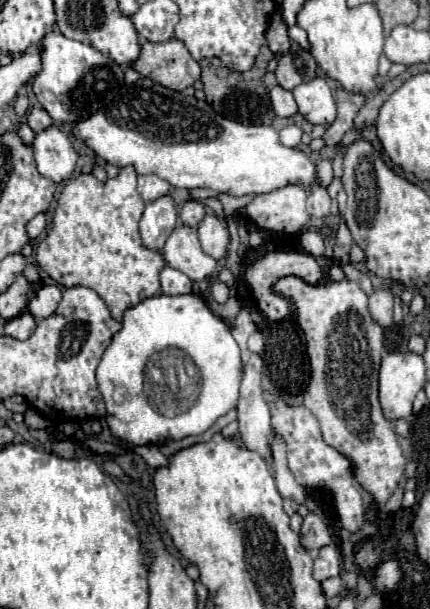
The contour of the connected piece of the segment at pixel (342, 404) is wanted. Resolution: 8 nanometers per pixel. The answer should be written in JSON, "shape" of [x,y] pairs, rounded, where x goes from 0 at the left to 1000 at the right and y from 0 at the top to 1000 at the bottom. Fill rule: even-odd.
{"shape":[[[656,455],[637,465],[637,478],[684,498],[693,514],[693,534],[702,537],[712,553],[712,576],[721,586],[726,619],[707,645],[707,665],[740,688],[753,724],[781,734],[823,760],[833,793],[874,819],[874,826],[893,829],[926,800],[926,790],[940,777],[944,750],[926,731],[926,718],[912,704],[912,695],[893,685],[879,658],[879,603],[893,570],[893,540],[865,524],[856,511],[856,484],[837,475],[828,461],[814,458],[721,468],[693,455]]]}

